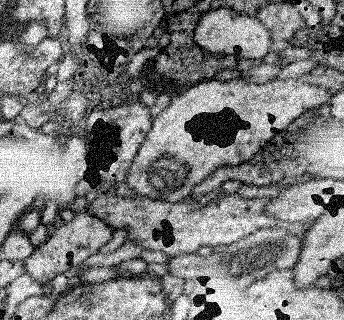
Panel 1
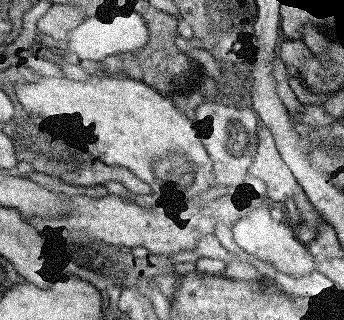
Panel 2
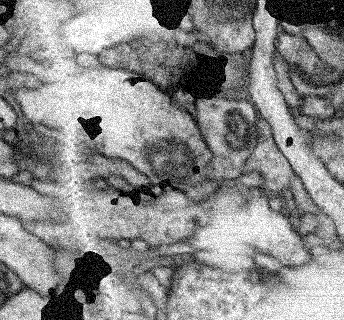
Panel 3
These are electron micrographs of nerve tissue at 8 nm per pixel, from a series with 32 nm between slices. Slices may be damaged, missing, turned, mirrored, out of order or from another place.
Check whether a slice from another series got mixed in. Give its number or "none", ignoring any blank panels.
none

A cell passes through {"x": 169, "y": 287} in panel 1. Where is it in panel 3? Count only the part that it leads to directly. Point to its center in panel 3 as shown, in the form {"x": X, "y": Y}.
{"x": 165, "y": 274}

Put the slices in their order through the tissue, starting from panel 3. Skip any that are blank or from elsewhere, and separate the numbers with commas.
3, 2, 1

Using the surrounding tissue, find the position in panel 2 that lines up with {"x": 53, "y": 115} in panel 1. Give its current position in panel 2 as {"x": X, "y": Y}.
{"x": 290, "y": 115}

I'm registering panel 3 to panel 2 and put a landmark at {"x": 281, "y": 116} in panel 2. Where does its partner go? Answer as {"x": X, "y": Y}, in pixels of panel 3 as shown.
{"x": 280, "y": 108}

